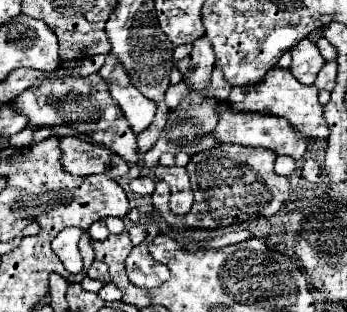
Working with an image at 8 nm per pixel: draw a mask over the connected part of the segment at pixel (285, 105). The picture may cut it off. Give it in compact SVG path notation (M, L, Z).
M273 67L273 71L269 71L269 75L261 79L261 83L255 83L253 87L233 87L229 95L229 105L235 111L257 111L257 113L271 113L285 117L291 121L291 125L295 125L305 135L323 139L329 137L329 125L325 123L323 105L319 103L317 95L319 89L315 85L303 85L291 75L291 71Z

